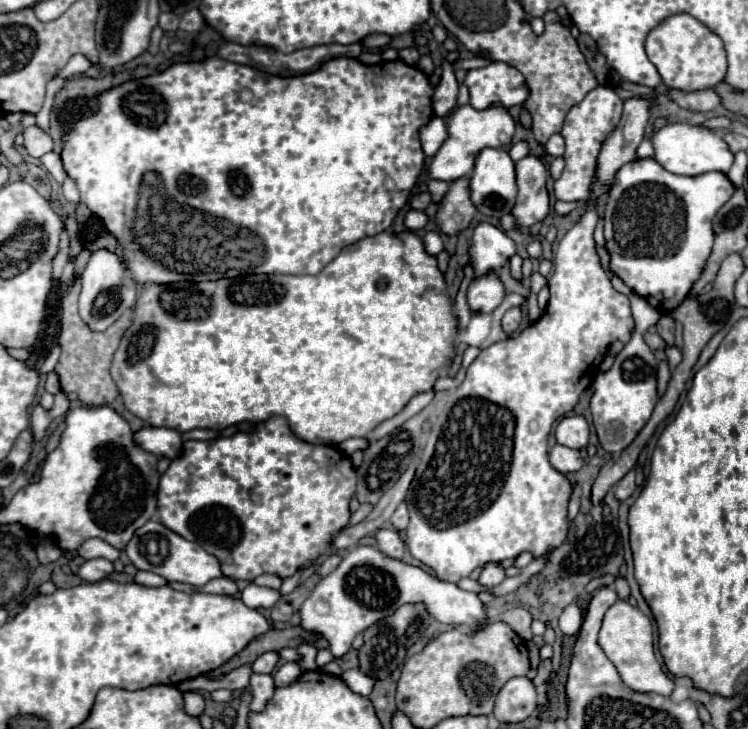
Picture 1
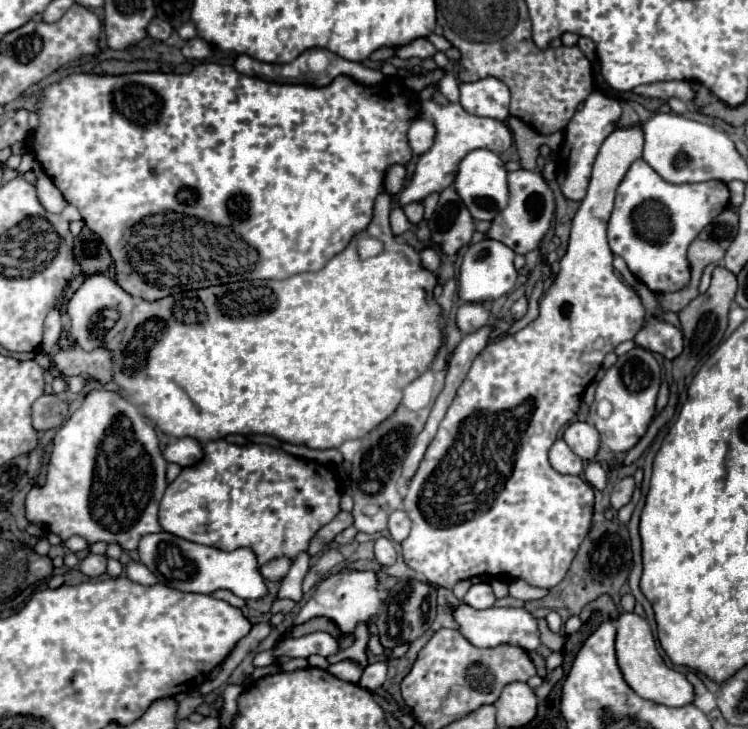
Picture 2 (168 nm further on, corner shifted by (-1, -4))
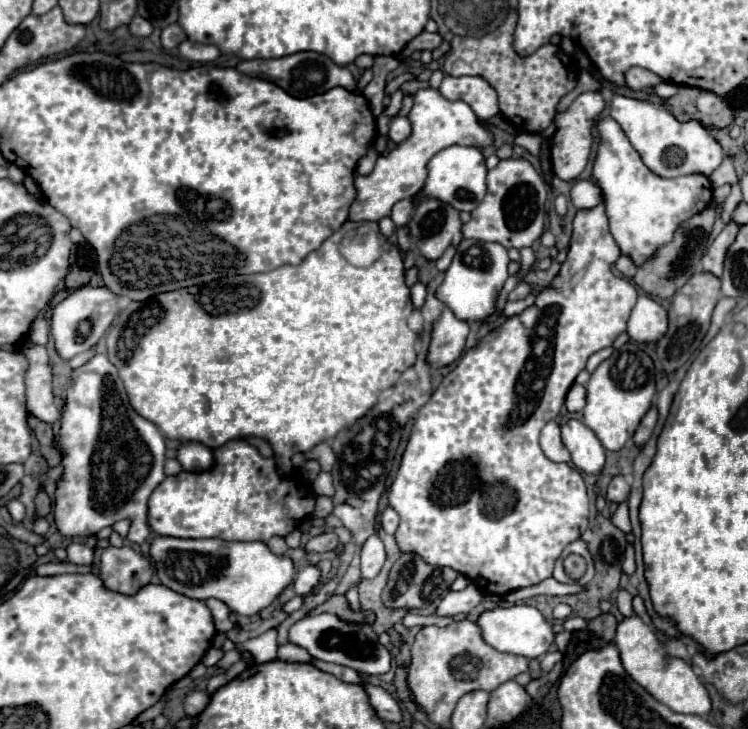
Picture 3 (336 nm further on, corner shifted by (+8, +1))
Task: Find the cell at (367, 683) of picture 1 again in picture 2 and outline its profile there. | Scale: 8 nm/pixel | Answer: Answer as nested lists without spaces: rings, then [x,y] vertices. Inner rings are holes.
[[[373,663],[373,665],[369,665],[369,667],[363,671],[359,685],[361,685],[363,689],[367,689],[367,691],[379,689],[379,687],[385,683],[387,667],[389,667],[387,663]]]

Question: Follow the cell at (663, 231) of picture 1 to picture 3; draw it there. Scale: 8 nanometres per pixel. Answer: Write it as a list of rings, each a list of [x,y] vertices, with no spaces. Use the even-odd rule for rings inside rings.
[[[612,118],[598,122],[600,146],[594,160],[594,180],[598,182],[610,224],[610,234],[618,244],[622,256],[632,258],[636,266],[650,260],[664,244],[674,238],[680,222],[706,210],[712,202],[712,182],[702,174],[660,178],[652,174],[638,152],[632,148],[630,140],[622,132],[620,124]]]

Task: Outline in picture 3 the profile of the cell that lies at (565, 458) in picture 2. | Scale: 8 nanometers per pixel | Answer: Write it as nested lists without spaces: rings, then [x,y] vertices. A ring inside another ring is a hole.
[[[548,422],[540,434],[540,448],[552,462],[570,462],[570,454],[560,440],[560,426],[556,422]]]

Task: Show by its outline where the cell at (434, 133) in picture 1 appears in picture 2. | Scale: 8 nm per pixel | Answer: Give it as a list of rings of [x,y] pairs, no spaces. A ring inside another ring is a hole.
[[[413,119],[407,139],[409,139],[409,147],[415,155],[425,153],[431,145],[433,145],[433,137],[435,137],[435,127],[429,121],[423,119]]]

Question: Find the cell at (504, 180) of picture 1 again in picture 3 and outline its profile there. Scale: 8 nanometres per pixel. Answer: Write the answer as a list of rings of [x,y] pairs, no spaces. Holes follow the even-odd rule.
[[[450,146],[438,152],[432,162],[428,164],[428,180],[422,188],[424,198],[438,198],[442,202],[448,202],[456,210],[468,210],[472,212],[486,196],[486,162],[478,148],[474,146]]]

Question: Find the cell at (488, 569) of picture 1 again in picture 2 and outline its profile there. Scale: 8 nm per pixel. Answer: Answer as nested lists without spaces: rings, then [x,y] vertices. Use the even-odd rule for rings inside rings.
[[[477,583],[473,585],[467,595],[463,597],[463,603],[473,607],[473,609],[487,609],[487,607],[493,607],[495,603],[495,595],[493,595],[493,589],[489,583]]]

